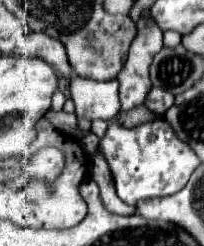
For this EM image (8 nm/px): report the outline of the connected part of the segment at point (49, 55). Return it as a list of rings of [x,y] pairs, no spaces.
[[[44,32],[28,34],[26,40],[18,46],[18,56],[42,58],[48,64],[52,64],[60,76],[64,76],[66,80],[72,78],[72,68],[66,58],[66,48],[58,40],[48,38]]]

